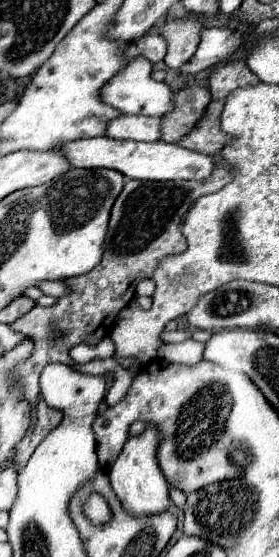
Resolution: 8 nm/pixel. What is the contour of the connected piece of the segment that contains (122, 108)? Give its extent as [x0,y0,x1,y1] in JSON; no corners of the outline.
[101,58,171,116]

